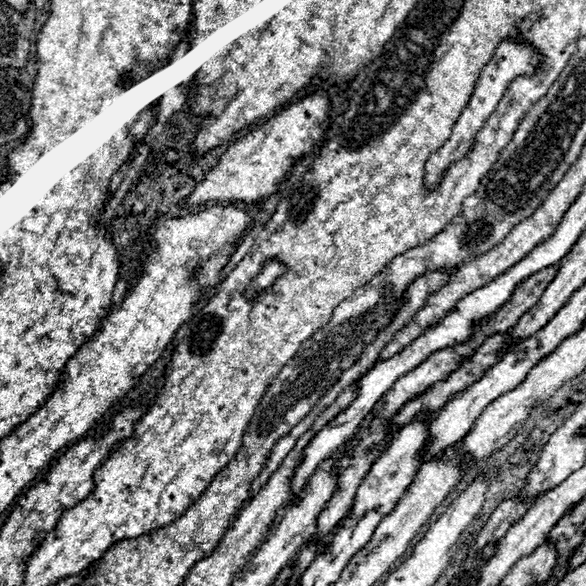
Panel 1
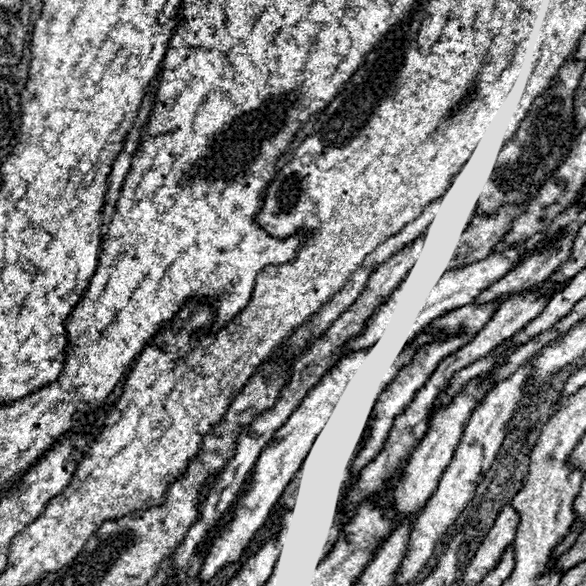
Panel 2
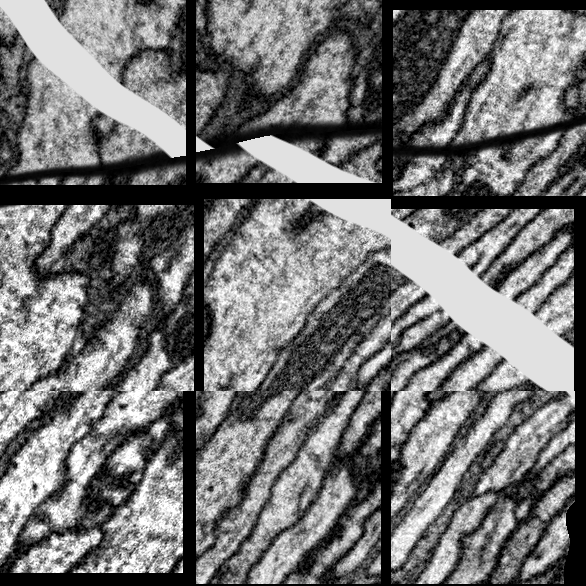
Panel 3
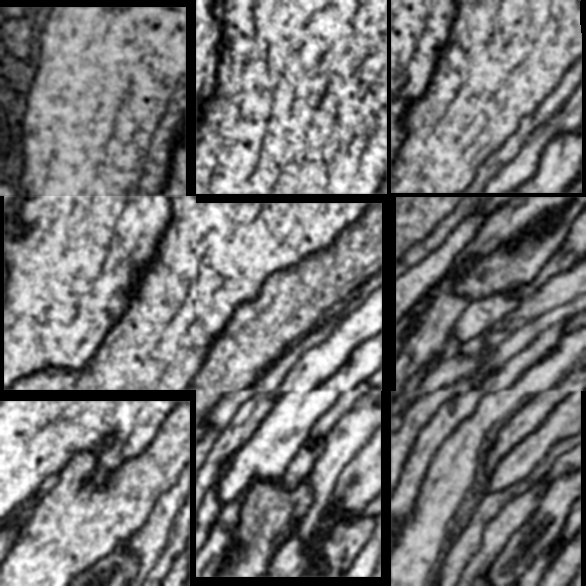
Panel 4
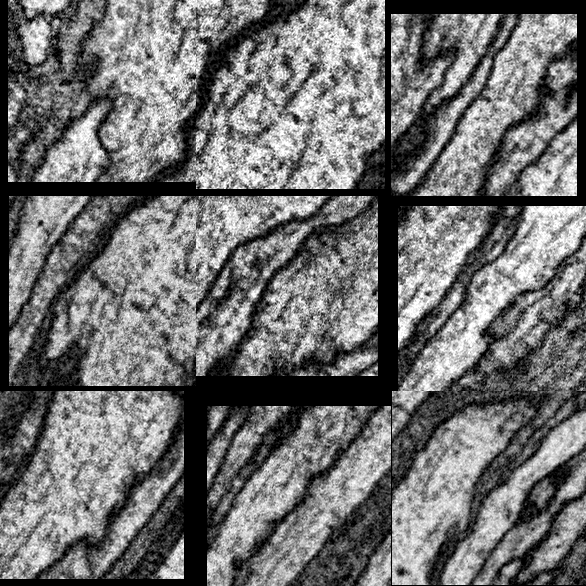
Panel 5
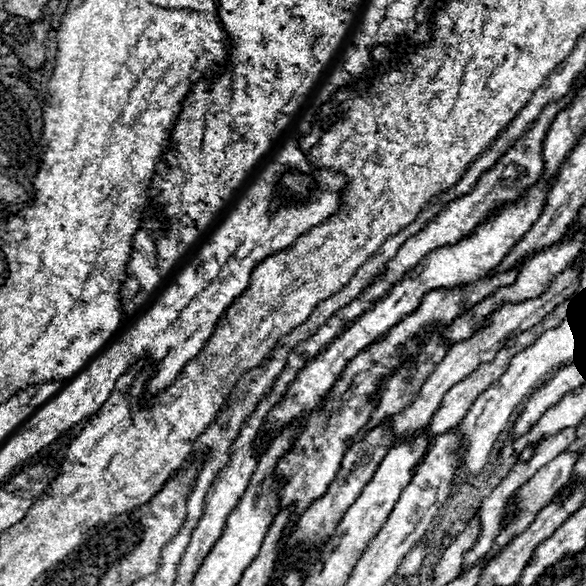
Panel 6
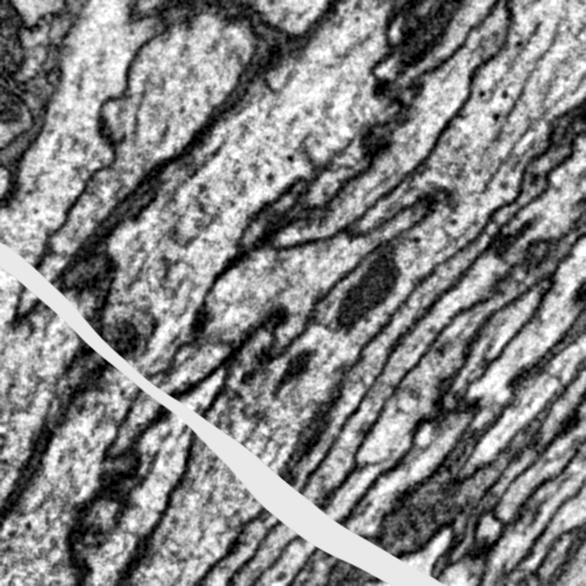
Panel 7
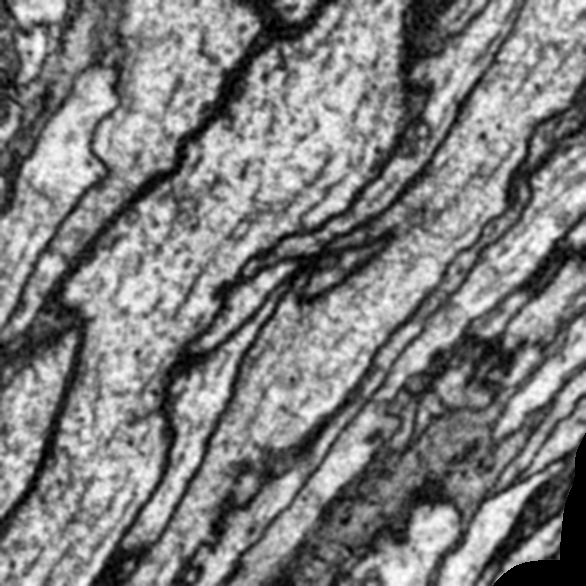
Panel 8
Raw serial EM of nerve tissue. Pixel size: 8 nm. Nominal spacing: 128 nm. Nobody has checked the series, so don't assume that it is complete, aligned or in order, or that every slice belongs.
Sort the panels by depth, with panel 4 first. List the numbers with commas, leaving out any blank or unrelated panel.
4, 6, 2, 1, 3, 7, 8, 5

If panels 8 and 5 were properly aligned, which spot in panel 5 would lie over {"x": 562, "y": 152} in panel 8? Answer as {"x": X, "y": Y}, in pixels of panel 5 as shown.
{"x": 553, "y": 166}

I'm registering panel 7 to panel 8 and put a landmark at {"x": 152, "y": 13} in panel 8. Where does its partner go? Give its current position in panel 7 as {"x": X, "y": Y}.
{"x": 157, "y": 6}

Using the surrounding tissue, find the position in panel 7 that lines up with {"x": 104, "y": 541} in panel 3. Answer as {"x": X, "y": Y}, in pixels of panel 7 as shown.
{"x": 127, "y": 547}

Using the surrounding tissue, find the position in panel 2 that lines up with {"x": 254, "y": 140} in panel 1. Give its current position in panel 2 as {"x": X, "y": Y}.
{"x": 237, "y": 127}

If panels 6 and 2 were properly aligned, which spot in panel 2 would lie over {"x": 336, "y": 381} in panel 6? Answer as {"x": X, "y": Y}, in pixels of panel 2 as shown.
{"x": 331, "y": 382}

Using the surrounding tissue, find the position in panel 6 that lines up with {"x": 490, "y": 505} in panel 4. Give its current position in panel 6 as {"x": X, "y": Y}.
{"x": 492, "y": 503}

